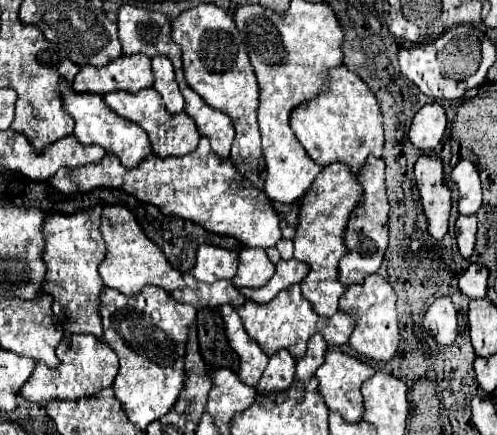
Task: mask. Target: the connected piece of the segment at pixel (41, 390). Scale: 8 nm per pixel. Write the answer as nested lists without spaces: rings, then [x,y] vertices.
[[[66,335],[56,349],[60,365],[56,369],[36,363],[30,381],[22,387],[22,397],[36,403],[48,403],[50,399],[80,399],[88,395],[98,395],[104,383],[112,383],[118,373],[118,355],[110,345],[94,335]]]

